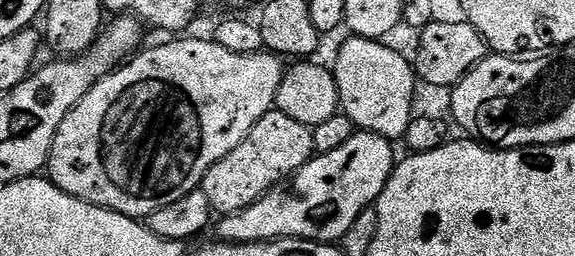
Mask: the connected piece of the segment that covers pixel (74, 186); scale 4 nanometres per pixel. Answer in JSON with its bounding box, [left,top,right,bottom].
[45,37,285,219]

